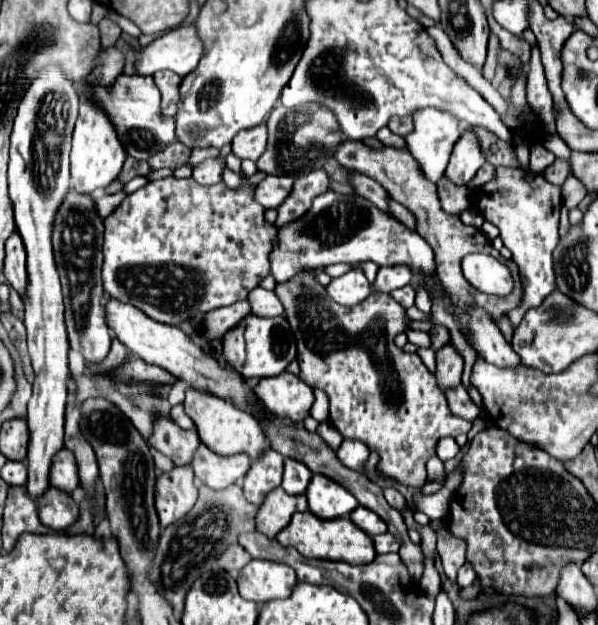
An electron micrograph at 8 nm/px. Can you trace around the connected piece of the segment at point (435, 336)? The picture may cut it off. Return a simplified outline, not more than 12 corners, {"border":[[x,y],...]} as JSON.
{"border":[[434,326],[430,330],[432,348],[450,342],[446,326]]}

